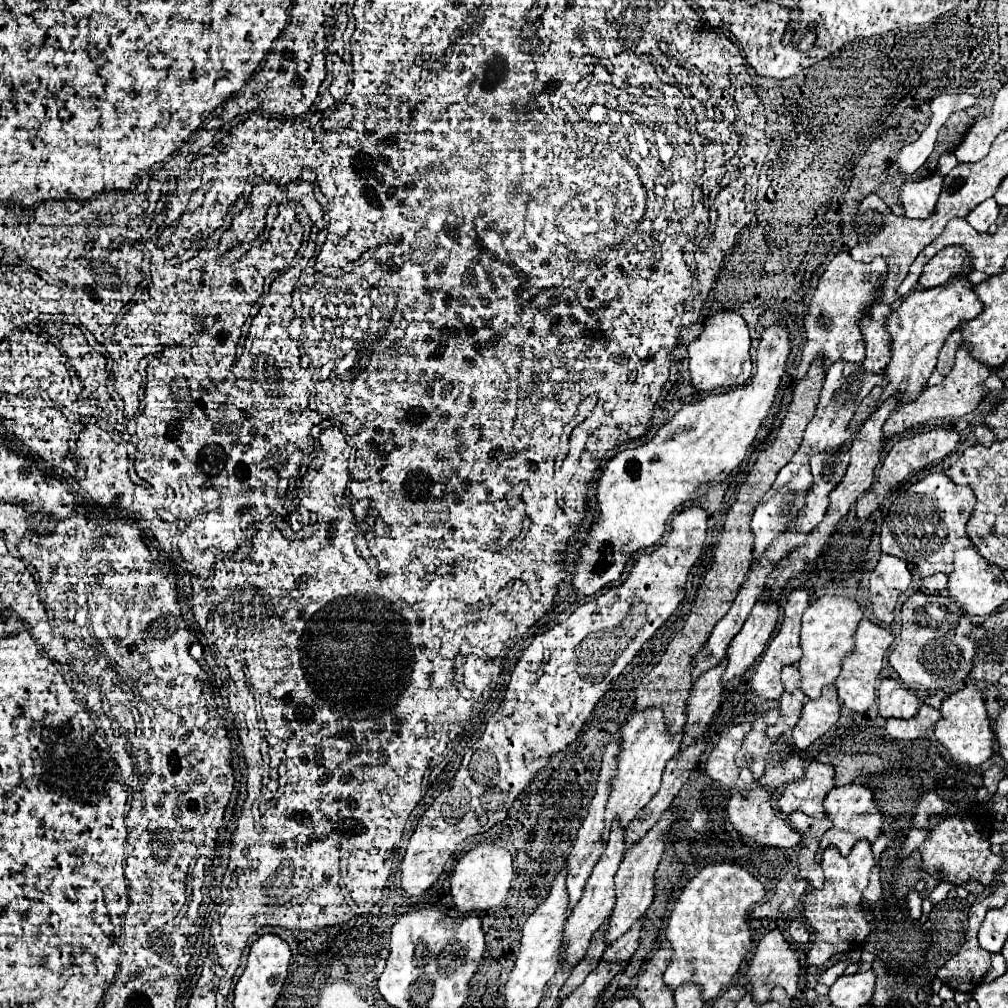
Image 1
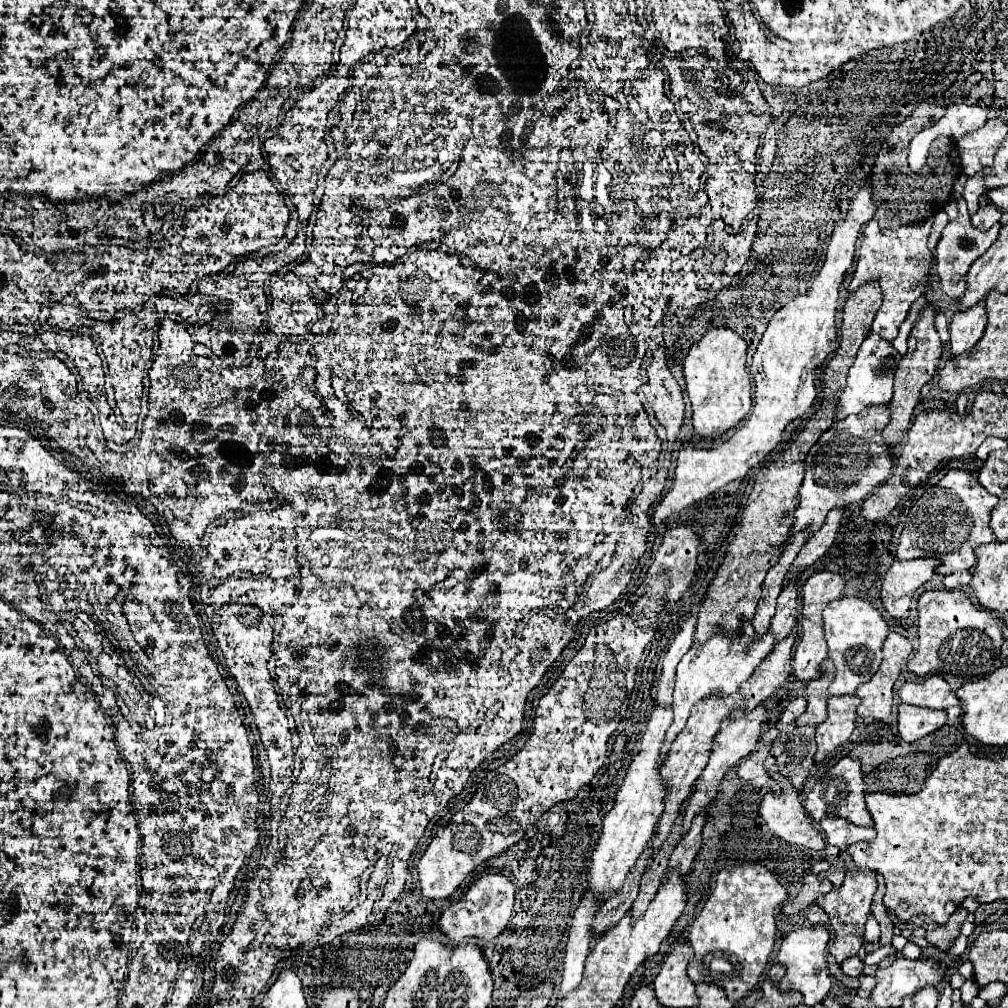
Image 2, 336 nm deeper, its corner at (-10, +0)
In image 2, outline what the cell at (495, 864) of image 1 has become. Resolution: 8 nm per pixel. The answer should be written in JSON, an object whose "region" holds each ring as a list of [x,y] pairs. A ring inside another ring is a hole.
{"region":[[[485,873],[469,887],[463,901],[443,911],[439,919],[439,927],[453,943],[463,943],[465,937],[479,937],[491,941],[507,927],[513,911],[513,901],[515,901],[513,883],[501,873]]]}

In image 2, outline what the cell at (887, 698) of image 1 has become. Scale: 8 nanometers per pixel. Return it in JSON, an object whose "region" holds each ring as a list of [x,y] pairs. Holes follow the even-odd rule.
{"region":[[[929,675],[923,681],[905,683],[899,689],[899,697],[907,705],[919,705],[927,709],[947,709],[959,705],[959,699],[953,695],[951,687],[941,675]]]}

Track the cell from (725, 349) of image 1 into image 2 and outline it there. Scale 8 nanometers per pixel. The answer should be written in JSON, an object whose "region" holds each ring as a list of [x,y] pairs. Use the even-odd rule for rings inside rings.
{"region":[[[729,327],[707,329],[683,363],[687,395],[693,407],[693,427],[699,437],[713,437],[735,427],[751,409],[751,373],[747,367],[747,343]]]}

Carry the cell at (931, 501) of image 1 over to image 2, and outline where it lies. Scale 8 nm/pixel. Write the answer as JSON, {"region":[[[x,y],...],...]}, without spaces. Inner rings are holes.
{"region":[[[951,469],[937,485],[921,489],[921,493],[913,499],[909,507],[911,519],[903,527],[895,557],[935,557],[941,561],[937,567],[939,575],[951,575],[955,571],[975,567],[975,549],[993,541],[989,519],[995,501],[995,495],[987,493],[973,473],[965,469]]]}

